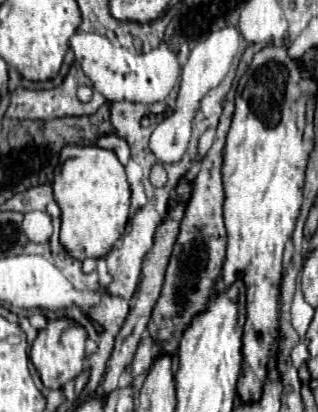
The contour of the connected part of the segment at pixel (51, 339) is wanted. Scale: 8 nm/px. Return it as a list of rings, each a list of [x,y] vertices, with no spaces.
[[[67,318],[53,320],[47,324],[47,328],[39,330],[35,342],[31,344],[29,358],[31,358],[33,366],[37,368],[45,388],[61,390],[69,380],[75,380],[81,374],[83,360],[85,360],[85,340],[87,340],[85,330]]]

